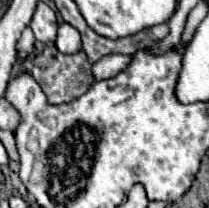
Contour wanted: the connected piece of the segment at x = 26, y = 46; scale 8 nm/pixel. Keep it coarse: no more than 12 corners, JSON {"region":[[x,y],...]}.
{"region":[[27,27],[17,43],[17,55],[33,53],[33,31]]}

